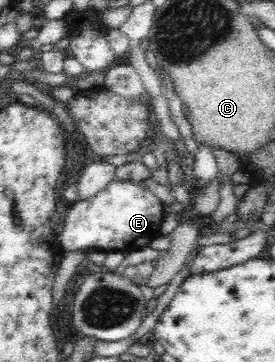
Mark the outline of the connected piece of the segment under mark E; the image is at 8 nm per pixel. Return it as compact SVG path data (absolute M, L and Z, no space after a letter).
M112 180L97 194L74 202L66 212L65 226L58 234L64 251L134 251L149 246L161 235L165 206L157 195L140 184L141 180Z

